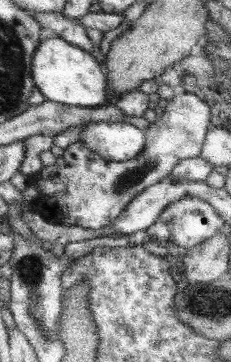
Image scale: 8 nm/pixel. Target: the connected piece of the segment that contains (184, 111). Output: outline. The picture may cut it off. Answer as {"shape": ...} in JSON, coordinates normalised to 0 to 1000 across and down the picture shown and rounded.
{"shape":[[[814,251],[758,254],[749,271],[723,279],[706,298],[701,320],[675,326],[636,354],[628,376],[636,395],[584,439],[537,448],[459,442],[424,420],[390,414],[351,384],[286,406],[277,425],[255,431],[238,450],[195,459],[143,486],[139,506],[169,519],[173,536],[169,550],[147,561],[147,577],[242,622],[338,624],[403,638],[433,638],[459,624],[481,624],[610,530],[749,481],[749,470],[792,442],[866,434],[918,348],[926,348],[918,301],[900,282],[883,282],[874,271]]]}

